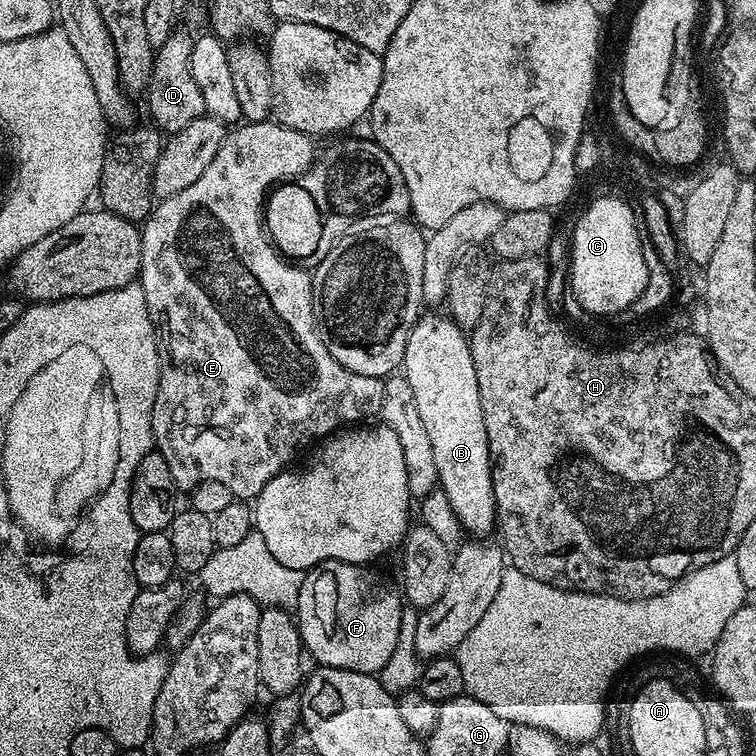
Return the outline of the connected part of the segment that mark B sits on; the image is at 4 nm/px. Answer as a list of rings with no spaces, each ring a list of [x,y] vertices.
[[[421,315],[415,326],[412,328],[410,338],[406,342],[404,351],[404,362],[402,374],[410,382],[410,390],[414,390],[414,402],[418,402],[418,414],[422,414],[422,423],[426,425],[426,434],[430,437],[430,442],[434,446],[434,463],[438,466],[439,491],[450,498],[450,506],[454,506],[454,514],[458,514],[458,522],[464,527],[465,533],[472,538],[484,538],[488,531],[495,529],[498,524],[496,514],[496,499],[494,498],[494,486],[492,485],[492,455],[488,449],[488,439],[486,438],[486,422],[482,414],[482,398],[478,394],[478,378],[474,374],[474,362],[472,361],[472,349],[469,337],[455,324],[447,315],[428,316]]]

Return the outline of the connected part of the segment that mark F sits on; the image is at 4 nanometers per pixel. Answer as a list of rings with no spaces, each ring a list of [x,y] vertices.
[[[327,560],[325,564],[307,569],[294,615],[300,625],[300,639],[304,641],[307,655],[311,659],[313,656],[317,665],[378,674],[386,662],[390,662],[390,654],[401,647],[400,623],[404,620],[404,612],[400,609],[401,593],[391,592],[386,585],[371,580],[364,572],[367,571],[361,565],[341,560]]]

